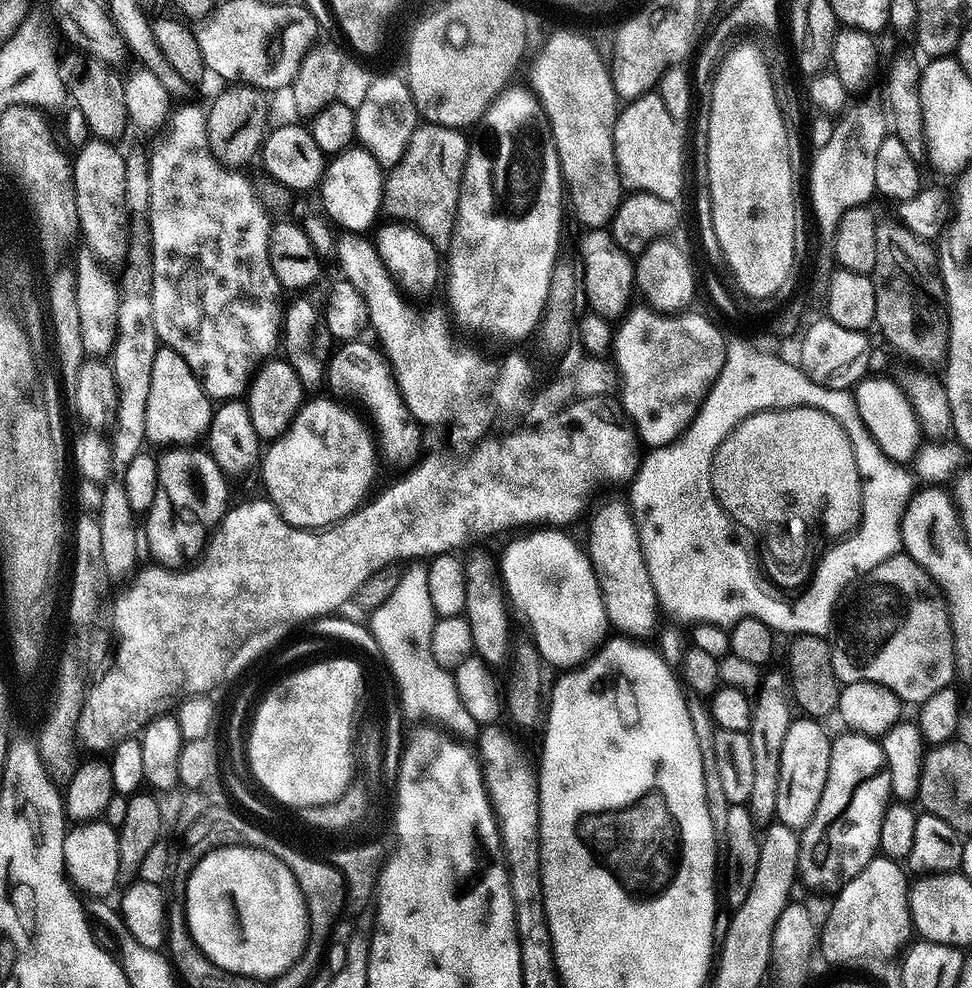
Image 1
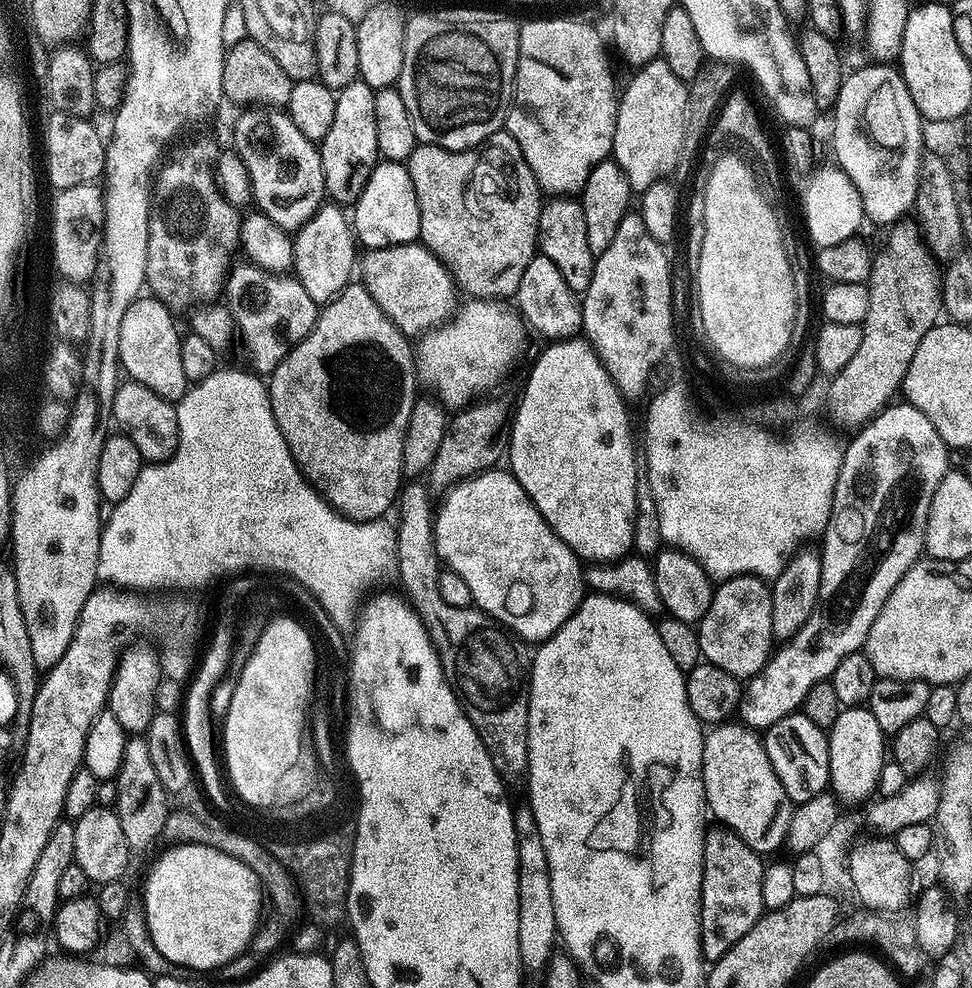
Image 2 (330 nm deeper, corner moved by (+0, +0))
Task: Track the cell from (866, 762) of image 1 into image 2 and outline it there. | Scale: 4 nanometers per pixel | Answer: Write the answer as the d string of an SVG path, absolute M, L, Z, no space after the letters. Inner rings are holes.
M867 706L844 708L832 728L827 729L830 750L830 788L837 797L864 800L876 792L878 774L886 762L886 734Z

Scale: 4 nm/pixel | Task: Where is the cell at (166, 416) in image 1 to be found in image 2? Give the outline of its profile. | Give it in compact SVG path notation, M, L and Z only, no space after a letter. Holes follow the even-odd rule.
M151 294L141 295L126 310L122 318L122 334L118 334L120 367L127 379L142 382L150 386L154 394L162 398L179 402L190 387L190 381L182 370L182 350L180 349L181 329L176 329L176 320L172 317L173 309L164 301Z

